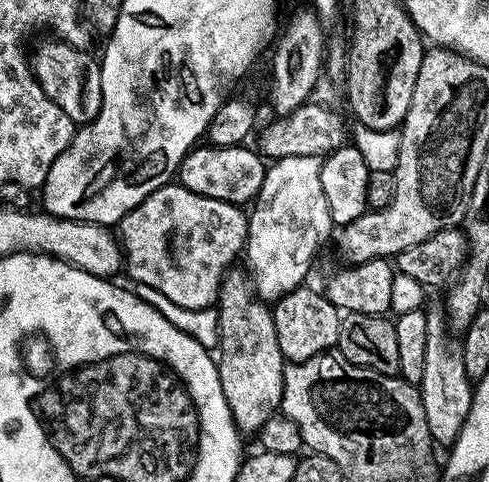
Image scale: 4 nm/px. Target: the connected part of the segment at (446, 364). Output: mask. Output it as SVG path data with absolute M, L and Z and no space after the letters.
M440 306L428 308L427 317L427 357L423 365L423 377L419 384L423 409L429 426L429 436L438 448L448 449L459 437L463 421L473 400L470 372L463 369L463 349L460 338L454 337L445 321L444 310Z

